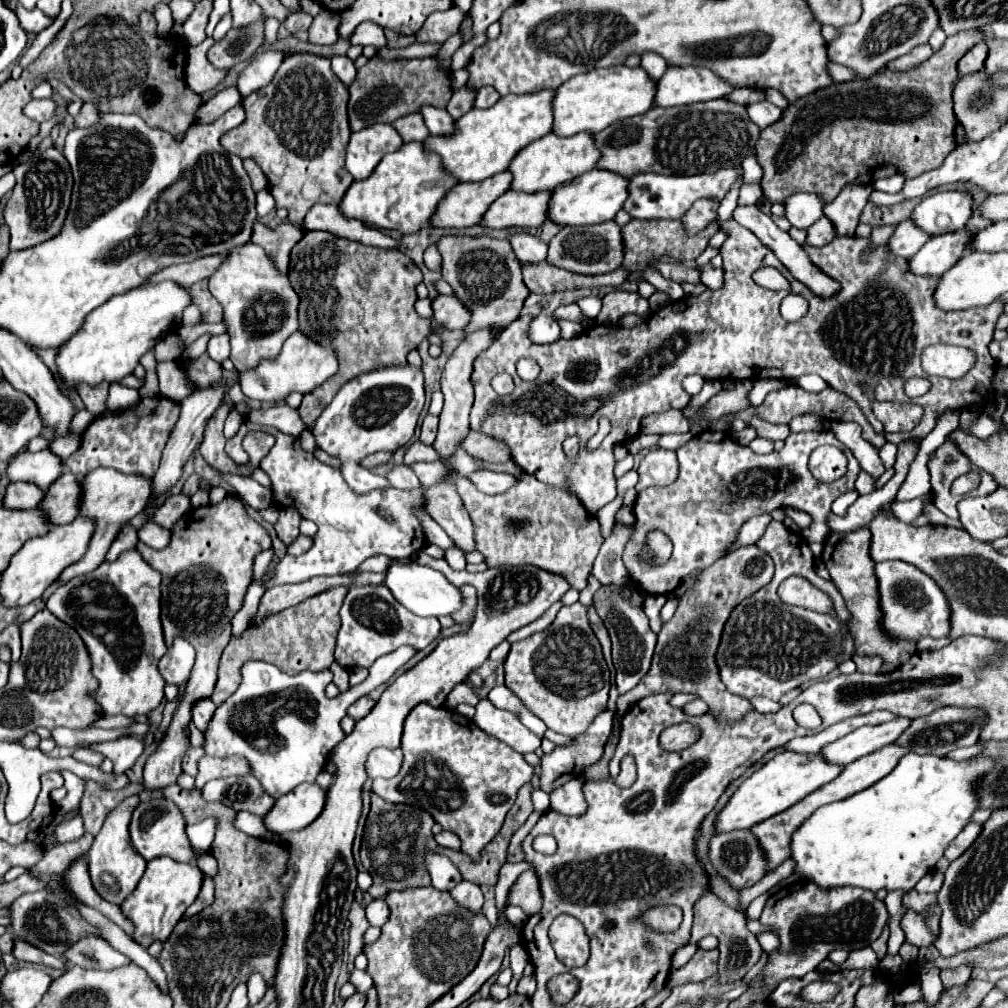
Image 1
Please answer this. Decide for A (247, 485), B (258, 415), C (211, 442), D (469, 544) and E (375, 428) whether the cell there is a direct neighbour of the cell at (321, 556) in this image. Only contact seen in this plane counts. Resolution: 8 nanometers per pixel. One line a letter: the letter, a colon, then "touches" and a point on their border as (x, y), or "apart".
A: touches (272, 496)
B: touches (272, 427)
C: touches (230, 457)
D: touches (426, 499)
E: touches (358, 491)

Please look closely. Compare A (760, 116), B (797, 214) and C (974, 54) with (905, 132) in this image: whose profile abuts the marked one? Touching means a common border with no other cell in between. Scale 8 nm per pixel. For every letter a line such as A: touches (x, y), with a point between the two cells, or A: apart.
A: touches (775, 122)
B: touches (808, 193)
C: touches (963, 55)

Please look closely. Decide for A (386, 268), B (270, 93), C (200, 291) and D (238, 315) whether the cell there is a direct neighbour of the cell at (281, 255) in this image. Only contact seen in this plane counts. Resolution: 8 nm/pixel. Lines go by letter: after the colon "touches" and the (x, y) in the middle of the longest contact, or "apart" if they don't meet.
A: touches (291, 250)
B: touches (293, 223)
C: apart
D: touches (268, 257)

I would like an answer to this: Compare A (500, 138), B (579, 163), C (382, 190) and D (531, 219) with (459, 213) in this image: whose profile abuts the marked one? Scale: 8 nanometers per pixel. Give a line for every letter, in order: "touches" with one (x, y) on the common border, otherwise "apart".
A: touches (483, 179)
B: touches (512, 178)
C: touches (440, 201)
D: touches (492, 203)

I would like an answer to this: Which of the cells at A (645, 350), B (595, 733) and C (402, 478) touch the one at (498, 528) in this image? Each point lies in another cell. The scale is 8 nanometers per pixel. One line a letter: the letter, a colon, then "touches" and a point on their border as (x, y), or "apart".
A: touches (562, 488)
B: apart
C: touches (415, 474)

